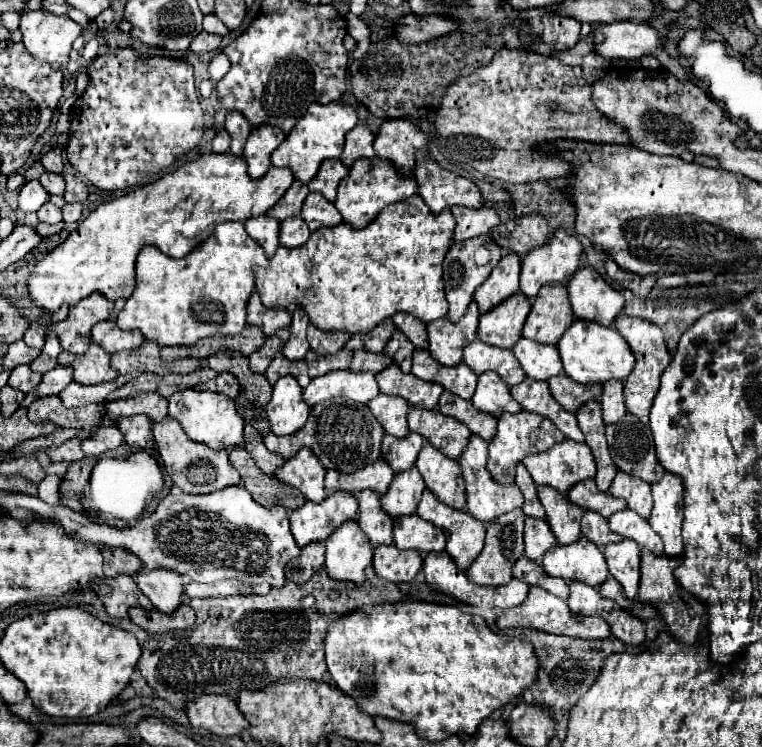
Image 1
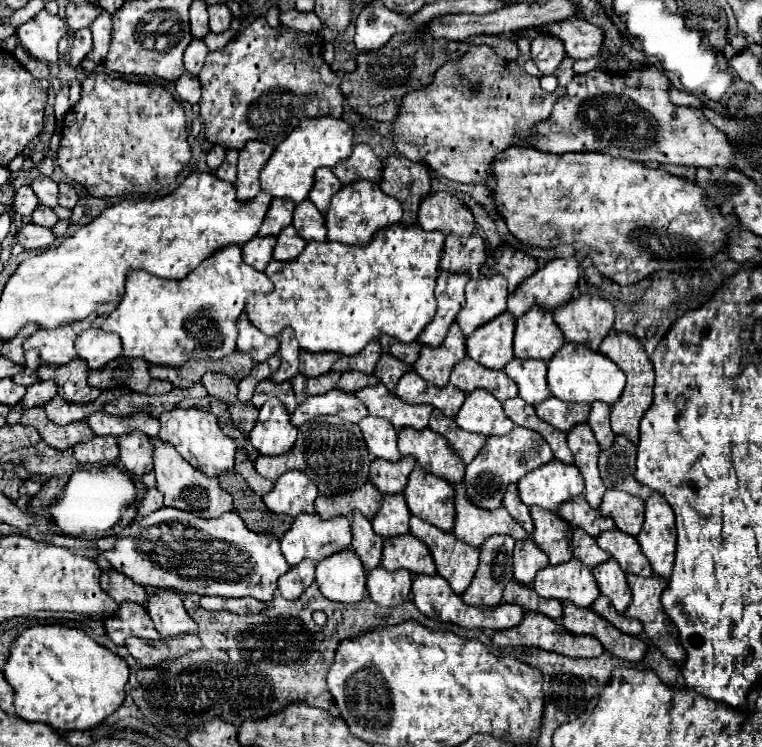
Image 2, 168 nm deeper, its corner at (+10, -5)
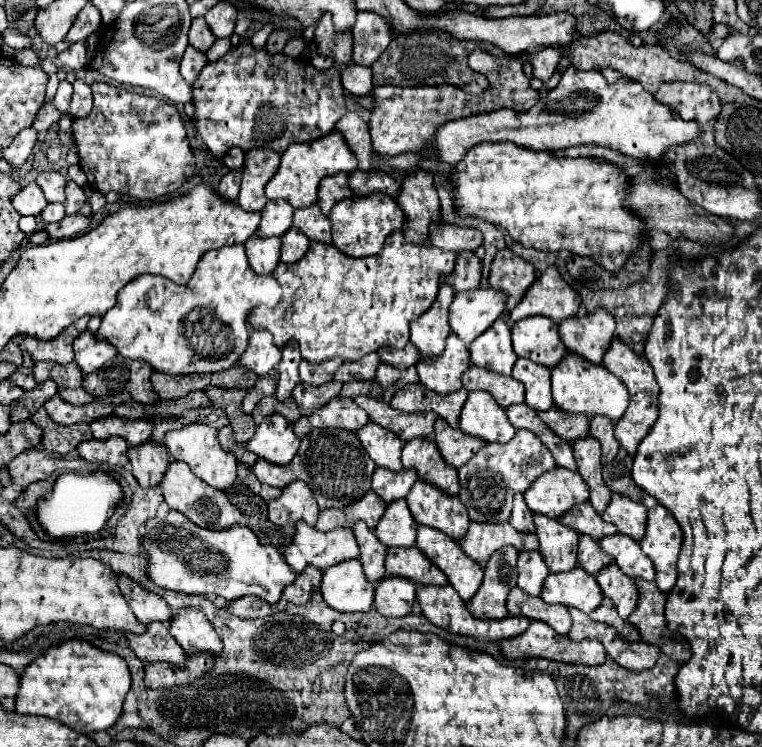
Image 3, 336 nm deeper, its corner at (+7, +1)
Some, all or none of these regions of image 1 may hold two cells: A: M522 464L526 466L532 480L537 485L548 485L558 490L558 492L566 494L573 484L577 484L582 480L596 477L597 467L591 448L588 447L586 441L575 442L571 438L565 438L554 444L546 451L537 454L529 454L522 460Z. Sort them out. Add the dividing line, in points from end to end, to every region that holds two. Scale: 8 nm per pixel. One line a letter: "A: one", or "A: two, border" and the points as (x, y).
A: one

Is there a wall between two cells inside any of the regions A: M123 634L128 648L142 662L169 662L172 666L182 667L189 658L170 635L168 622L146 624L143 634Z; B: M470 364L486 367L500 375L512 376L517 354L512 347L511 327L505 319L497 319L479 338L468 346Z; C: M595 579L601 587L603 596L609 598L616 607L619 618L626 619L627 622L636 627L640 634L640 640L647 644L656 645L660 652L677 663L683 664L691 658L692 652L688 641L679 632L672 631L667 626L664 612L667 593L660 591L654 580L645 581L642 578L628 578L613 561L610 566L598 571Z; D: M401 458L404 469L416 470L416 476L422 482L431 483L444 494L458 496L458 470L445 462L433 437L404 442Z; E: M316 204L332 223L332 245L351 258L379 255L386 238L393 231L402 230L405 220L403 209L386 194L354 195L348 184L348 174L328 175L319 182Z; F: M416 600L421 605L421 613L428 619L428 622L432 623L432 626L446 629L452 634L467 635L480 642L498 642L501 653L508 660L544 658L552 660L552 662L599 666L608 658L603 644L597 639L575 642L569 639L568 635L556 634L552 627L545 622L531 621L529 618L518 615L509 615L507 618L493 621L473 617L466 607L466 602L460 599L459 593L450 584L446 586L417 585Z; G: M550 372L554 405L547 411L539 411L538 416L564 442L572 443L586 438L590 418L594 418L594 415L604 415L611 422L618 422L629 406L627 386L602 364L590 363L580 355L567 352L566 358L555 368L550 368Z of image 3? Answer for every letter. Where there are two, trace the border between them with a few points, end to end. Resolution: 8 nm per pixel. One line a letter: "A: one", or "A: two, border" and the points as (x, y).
A: one
B: one
C: two, border (634, 578), (637, 601), (634, 608), (628, 614), (627, 619)
D: one
E: two, border (353, 195), (341, 198), (330, 209), (329, 215)
F: two, border (531, 621), (517, 636), (505, 638), (499, 643)
G: two, border (554, 405), (566, 413), (583, 413), (589, 418)

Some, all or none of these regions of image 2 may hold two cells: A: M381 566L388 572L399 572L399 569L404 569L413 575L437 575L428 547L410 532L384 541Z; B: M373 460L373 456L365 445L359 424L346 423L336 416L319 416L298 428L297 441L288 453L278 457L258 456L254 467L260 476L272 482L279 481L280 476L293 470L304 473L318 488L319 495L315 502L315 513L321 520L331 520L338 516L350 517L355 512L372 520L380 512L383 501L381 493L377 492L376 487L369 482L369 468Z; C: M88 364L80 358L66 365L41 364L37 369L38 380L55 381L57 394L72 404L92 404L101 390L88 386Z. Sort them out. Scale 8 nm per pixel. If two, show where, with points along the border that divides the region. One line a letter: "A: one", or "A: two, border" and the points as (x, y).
A: one
B: two, border (368, 483), (365, 483), (360, 488), (339, 494), (319, 494)
C: one

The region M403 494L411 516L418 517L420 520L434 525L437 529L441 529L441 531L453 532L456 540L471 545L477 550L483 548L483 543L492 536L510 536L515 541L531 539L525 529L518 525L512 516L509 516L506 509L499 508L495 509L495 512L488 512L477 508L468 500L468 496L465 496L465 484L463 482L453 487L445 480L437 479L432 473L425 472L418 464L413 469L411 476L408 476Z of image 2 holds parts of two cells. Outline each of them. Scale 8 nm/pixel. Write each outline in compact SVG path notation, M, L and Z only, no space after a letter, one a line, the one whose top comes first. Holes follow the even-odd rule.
M416 464L411 476L408 476L403 494L411 516L441 531L453 532L456 515L453 485L437 479Z
M465 484L455 485L455 524L453 536L456 540L480 550L483 543L492 536L510 536L512 540L531 539L525 529L509 516L506 509L495 509L488 512L477 508L465 496Z

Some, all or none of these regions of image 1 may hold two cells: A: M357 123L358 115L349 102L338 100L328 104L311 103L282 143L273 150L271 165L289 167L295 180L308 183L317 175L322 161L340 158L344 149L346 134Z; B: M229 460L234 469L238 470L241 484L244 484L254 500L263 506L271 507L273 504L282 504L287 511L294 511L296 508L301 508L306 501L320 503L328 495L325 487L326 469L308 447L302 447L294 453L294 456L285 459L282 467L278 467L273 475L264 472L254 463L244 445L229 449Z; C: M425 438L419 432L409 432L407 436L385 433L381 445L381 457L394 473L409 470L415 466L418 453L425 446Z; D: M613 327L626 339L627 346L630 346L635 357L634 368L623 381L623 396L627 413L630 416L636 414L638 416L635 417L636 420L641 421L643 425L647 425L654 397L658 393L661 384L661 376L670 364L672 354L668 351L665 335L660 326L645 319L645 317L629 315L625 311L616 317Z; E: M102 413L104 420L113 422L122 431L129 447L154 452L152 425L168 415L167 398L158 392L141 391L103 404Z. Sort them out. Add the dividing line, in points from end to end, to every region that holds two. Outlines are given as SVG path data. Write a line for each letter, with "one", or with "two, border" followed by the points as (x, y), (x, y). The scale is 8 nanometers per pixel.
A: one
B: two, border (272, 475), (295, 487), (306, 500)
C: one
D: one
E: two, border (111, 421), (120, 416), (134, 414), (147, 415), (153, 421)

